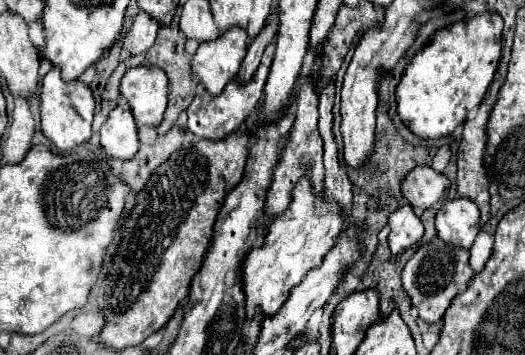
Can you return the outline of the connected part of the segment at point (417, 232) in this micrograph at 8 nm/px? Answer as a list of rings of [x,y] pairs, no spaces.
[[[409,204],[397,208],[389,216],[389,228],[391,228],[391,234],[389,234],[391,254],[405,252],[413,244],[417,244],[425,234],[421,218],[415,216],[415,212],[413,212],[413,208]]]

